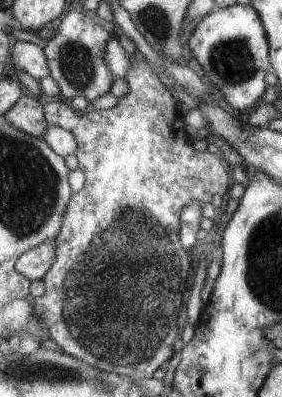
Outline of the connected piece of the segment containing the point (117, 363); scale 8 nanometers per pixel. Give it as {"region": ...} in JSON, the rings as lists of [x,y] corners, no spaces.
{"region":[[[116,25],[115,28],[118,39],[122,45],[133,55],[133,64],[128,75],[125,77],[130,84],[131,90],[128,95],[119,99],[116,107],[109,110],[90,109],[86,113],[76,111],[72,103],[57,97],[55,101],[44,105],[45,116],[50,126],[60,126],[71,131],[76,137],[79,150],[76,155],[79,166],[85,176],[84,187],[73,195],[69,205],[63,228],[60,230],[57,242],[55,243],[55,258],[51,268],[43,277],[45,284],[45,293],[42,297],[33,298],[32,305],[39,321],[44,325],[47,336],[51,344],[58,346],[66,353],[75,355],[90,365],[96,365],[98,369],[122,374],[131,378],[152,378],[152,375],[166,363],[175,353],[175,343],[181,337],[184,305],[186,297],[190,290],[188,285],[188,275],[190,275],[190,255],[188,250],[182,245],[179,229],[181,226],[181,216],[188,204],[198,200],[199,202],[210,202],[212,197],[218,193],[226,198],[234,182],[231,177],[231,171],[234,166],[231,160],[218,154],[208,151],[196,153],[192,147],[192,137],[186,132],[186,125],[182,121],[180,111],[174,103],[172,92],[162,84],[153,67],[142,57],[136,48],[136,43],[126,37],[122,30]]]}

